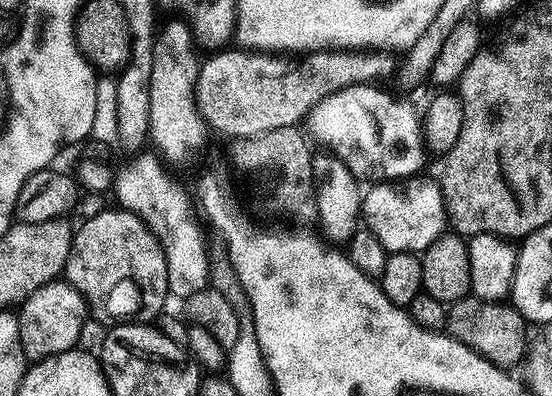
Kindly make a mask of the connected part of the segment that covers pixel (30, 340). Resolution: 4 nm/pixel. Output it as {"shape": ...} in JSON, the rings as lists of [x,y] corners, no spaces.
{"shape":[[[57,278],[24,299],[24,303],[19,305],[18,315],[22,350],[28,355],[29,361],[35,362],[77,347],[76,339],[84,328],[84,319],[87,321],[90,313],[82,294],[78,294],[78,290],[74,290],[67,280]]]}

